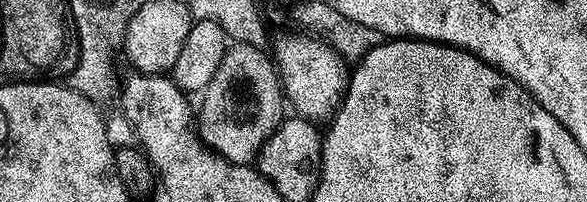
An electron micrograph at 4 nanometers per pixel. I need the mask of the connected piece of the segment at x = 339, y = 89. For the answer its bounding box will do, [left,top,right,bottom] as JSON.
[271,31,349,123]

